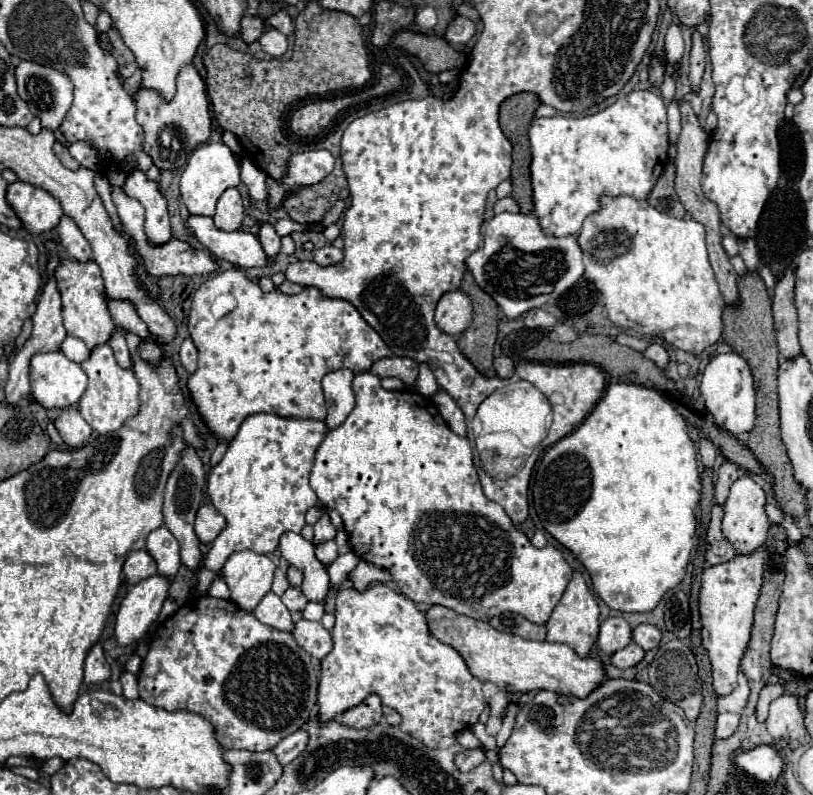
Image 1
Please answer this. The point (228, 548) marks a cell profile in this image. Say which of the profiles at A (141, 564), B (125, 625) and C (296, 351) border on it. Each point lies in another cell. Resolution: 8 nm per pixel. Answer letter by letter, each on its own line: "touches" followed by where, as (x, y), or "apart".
A: apart
B: apart
C: touches (274, 415)

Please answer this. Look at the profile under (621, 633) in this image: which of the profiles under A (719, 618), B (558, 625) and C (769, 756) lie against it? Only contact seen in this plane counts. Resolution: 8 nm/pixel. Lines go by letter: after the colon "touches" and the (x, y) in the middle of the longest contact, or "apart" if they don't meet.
A: apart
B: touches (598, 633)
C: apart

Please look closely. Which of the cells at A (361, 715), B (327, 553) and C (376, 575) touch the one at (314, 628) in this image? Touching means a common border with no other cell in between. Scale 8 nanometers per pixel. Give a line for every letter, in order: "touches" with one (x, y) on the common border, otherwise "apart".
A: apart
B: apart
C: apart

